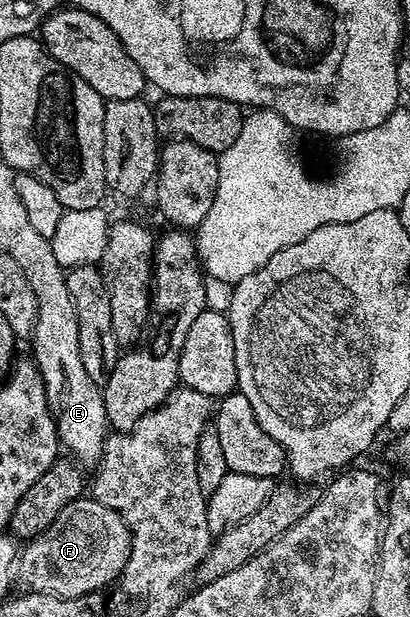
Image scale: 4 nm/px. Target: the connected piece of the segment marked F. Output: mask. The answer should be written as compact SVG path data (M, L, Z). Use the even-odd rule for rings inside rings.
M79 498L68 502L68 506L64 506L64 510L56 514L56 522L52 522L48 530L35 536L21 549L17 579L21 583L23 580L25 587L31 592L48 592L52 596L64 598L86 596L90 592L102 590L105 584L113 585L121 576L129 553L130 531L121 514L104 506L99 500Z

